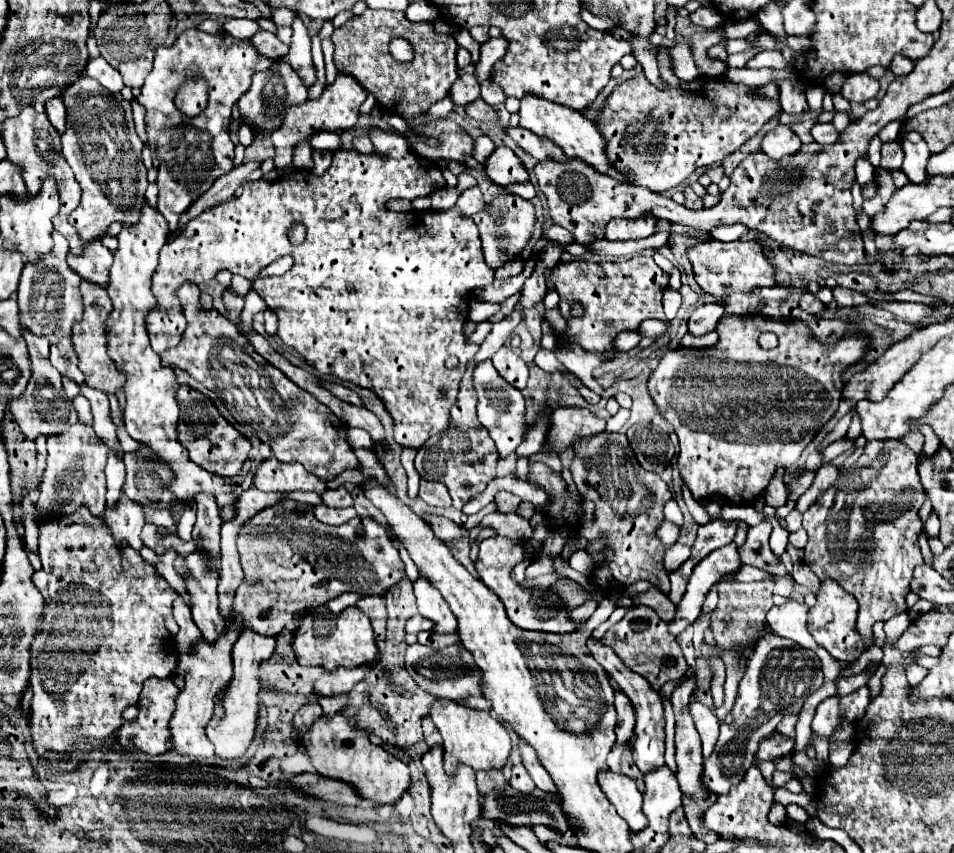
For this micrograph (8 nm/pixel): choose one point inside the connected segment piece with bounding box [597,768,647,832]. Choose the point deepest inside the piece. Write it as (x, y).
(620, 789)

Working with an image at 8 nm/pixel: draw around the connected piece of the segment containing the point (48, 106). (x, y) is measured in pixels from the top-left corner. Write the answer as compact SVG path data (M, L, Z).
M61 96L49 98L49 102L45 102L45 112L51 124L57 128L57 132L63 132L65 130L65 106L63 106Z

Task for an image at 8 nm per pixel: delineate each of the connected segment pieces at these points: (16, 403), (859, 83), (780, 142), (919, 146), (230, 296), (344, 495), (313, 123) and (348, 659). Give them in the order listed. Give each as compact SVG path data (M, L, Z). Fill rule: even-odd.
M21 326L21 336L23 340L27 342L29 346L29 360L31 360L31 366L33 366L33 376L27 384L27 390L21 398L15 398L13 402L9 402L9 410L13 412L21 432L35 440L39 434L57 434L61 432L63 424L71 424L77 420L77 412L71 404L71 400L63 394L63 384L61 384L61 374L57 368L51 366L49 362L49 340L45 340L43 334L33 334L31 330L25 330Z
M849 74L841 94L849 102L865 102L869 98L875 98L879 92L879 82L875 78L869 78L867 74Z
M781 124L775 130L767 132L761 142L761 150L773 160L781 160L785 154L797 152L799 148L801 148L801 140L793 134L793 130Z
M905 134L905 142L901 142L901 148L905 152L905 160L903 160L903 172L907 174L907 178L915 184L923 184L927 182L927 160L931 156L927 142L919 136L919 134Z
M225 288L225 290L223 290L223 302L225 302L225 306L227 306L227 314L229 314L231 322L233 322L233 324L237 324L237 326L239 326L239 330L241 330L243 298L241 298L241 296L237 296L237 294L233 294L229 288Z
M339 486L335 490L327 490L323 496L323 504L329 508L347 508L353 506L353 498L345 486Z
M337 74L335 82L329 84L321 98L317 100L307 100L299 106L289 106L285 118L283 118L283 124L279 130L273 130L271 132L271 140L273 140L273 146L277 150L277 156L275 156L275 166L281 170L285 166L291 166L291 156L293 156L293 146L301 140L307 140L313 132L317 130L329 130L329 132L335 132L335 130L351 130L357 126L357 118L359 118L359 106L365 102L367 98L367 92L365 88L357 82L357 78L353 78L351 74Z
M345 608L337 616L305 614L301 620L301 626L297 628L297 632L293 636L293 652L303 666L319 664L327 670L335 670L337 666L355 668L355 666L361 666L367 662L375 662L377 654L379 654L377 646L375 646L375 634L373 634L371 622L357 608Z

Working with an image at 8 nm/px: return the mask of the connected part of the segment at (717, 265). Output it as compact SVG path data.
M709 240L705 244L697 244L695 248L689 248L689 260L693 264L695 280L703 288L703 292L713 294L721 300L721 304L727 308L727 314L739 314L739 316L755 316L757 306L761 306L763 300L751 294L753 286L775 286L775 270L761 254L761 248L757 242L719 242Z

